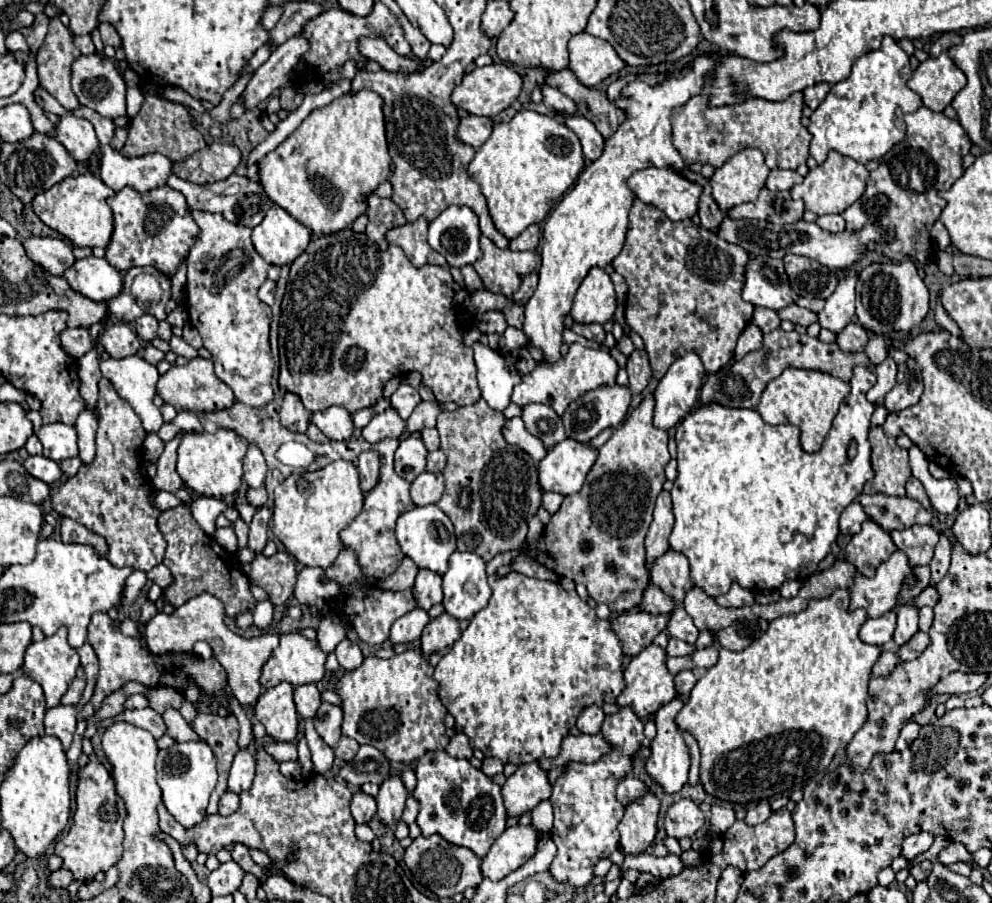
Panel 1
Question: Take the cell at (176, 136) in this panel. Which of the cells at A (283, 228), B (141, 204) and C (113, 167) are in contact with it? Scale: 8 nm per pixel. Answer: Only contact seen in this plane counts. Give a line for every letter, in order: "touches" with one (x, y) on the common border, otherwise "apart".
A: apart
B: apart
C: touches (145, 154)

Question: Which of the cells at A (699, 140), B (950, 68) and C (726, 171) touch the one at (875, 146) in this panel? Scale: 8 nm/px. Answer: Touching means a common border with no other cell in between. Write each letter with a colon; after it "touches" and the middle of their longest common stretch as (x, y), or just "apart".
A: touches (809, 140)
B: touches (913, 90)
C: apart

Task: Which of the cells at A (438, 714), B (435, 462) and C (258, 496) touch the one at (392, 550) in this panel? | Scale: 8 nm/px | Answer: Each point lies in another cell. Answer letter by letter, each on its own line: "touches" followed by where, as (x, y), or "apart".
A: apart
B: apart
C: apart

